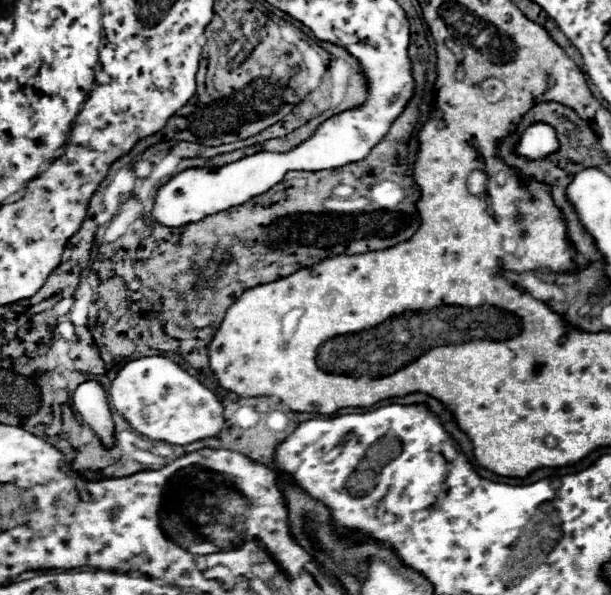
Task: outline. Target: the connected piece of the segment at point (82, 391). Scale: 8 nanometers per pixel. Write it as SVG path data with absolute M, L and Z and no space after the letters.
M96 380L82 382L72 394L72 408L100 436L102 444L110 448L114 442L114 422L102 384Z

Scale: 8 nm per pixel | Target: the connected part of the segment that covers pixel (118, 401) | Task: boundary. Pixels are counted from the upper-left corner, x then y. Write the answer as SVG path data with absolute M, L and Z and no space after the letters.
M148 356L126 362L112 380L108 394L116 412L120 412L136 432L152 440L190 444L218 436L224 426L222 404L216 394L168 356Z

